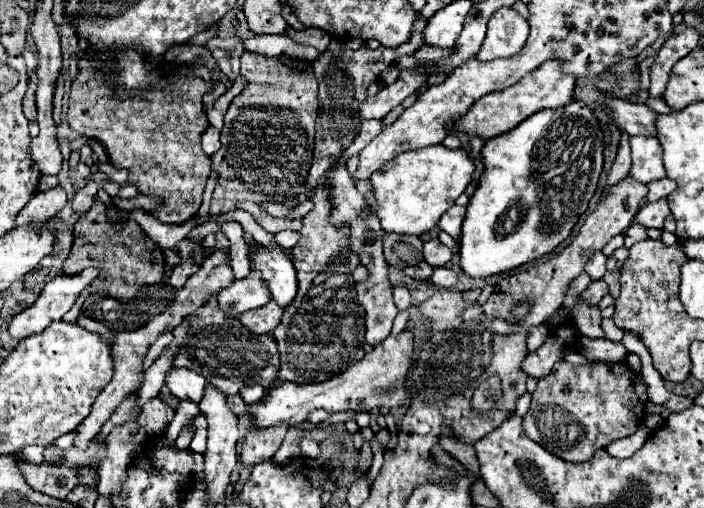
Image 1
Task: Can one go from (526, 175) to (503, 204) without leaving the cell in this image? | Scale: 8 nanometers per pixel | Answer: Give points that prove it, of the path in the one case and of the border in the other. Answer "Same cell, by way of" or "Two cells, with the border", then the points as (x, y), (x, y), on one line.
Same cell, by way of (509, 171)

